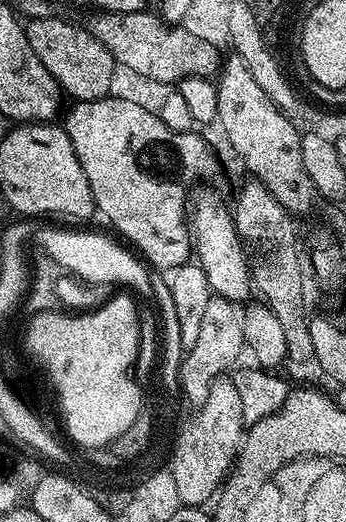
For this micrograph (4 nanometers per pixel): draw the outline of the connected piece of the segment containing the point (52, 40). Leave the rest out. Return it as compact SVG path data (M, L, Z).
M41 17L27 19L25 30L33 53L41 57L41 65L53 73L64 96L72 100L88 103L94 99L106 99L112 94L111 82L115 79L117 64L115 58L93 37L86 26L78 27L75 23L66 23L63 17Z

